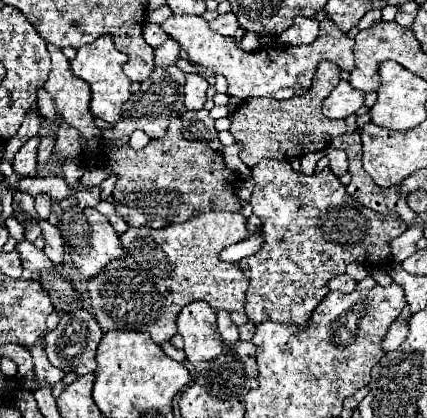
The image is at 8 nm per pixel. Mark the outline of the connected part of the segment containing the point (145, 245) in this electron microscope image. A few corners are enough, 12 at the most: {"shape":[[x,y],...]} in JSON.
{"shape":[[240,212],[120,236],[88,280],[102,332],[176,334],[194,300],[244,314],[248,278],[218,258]]}

